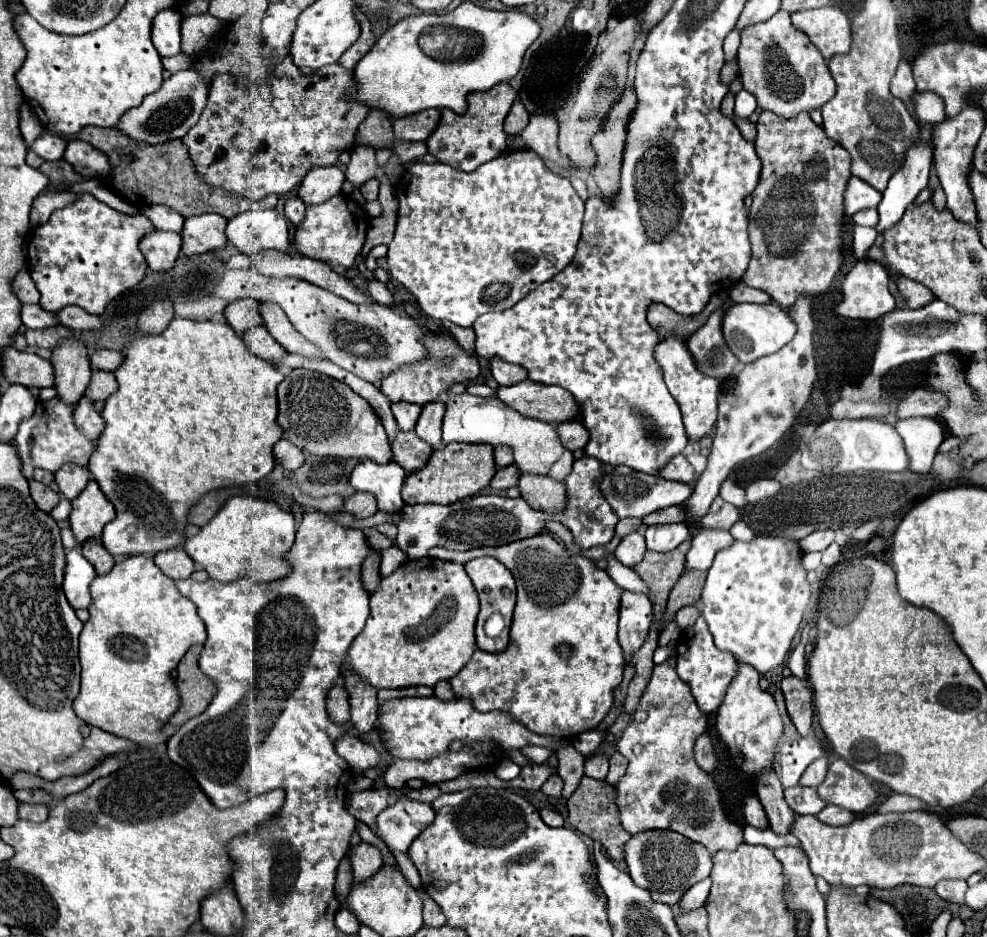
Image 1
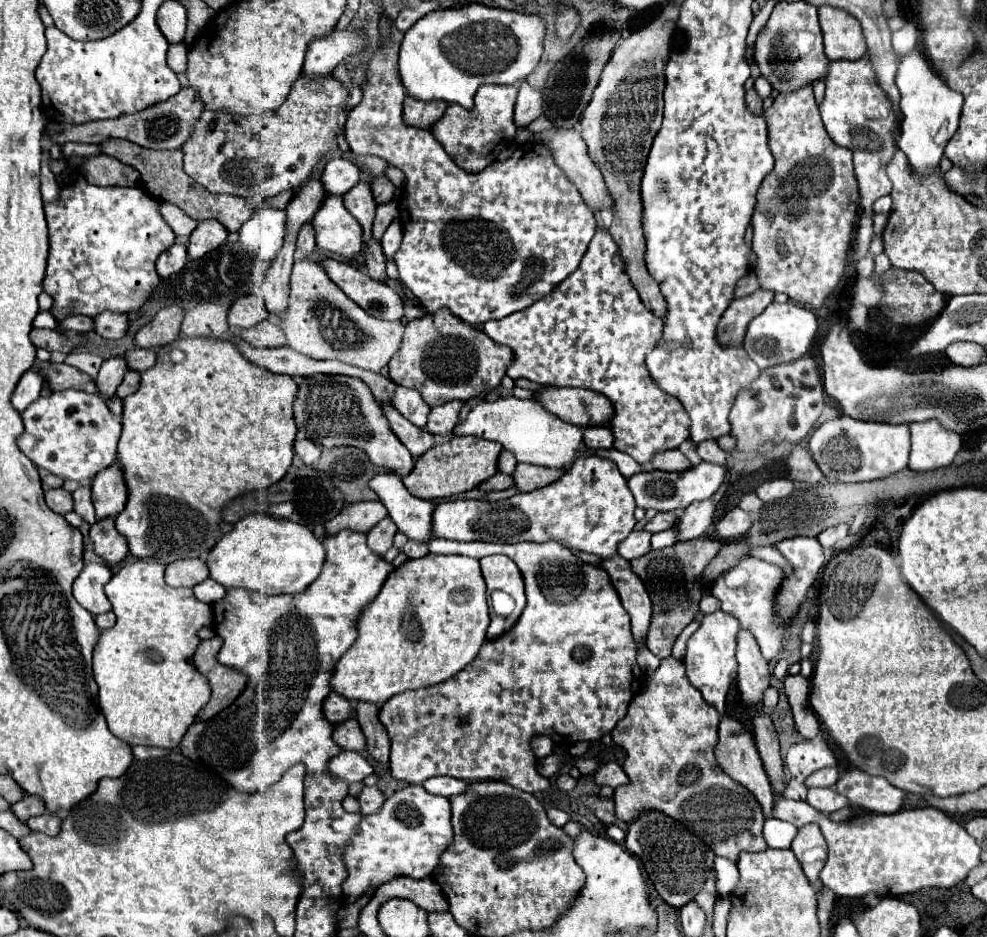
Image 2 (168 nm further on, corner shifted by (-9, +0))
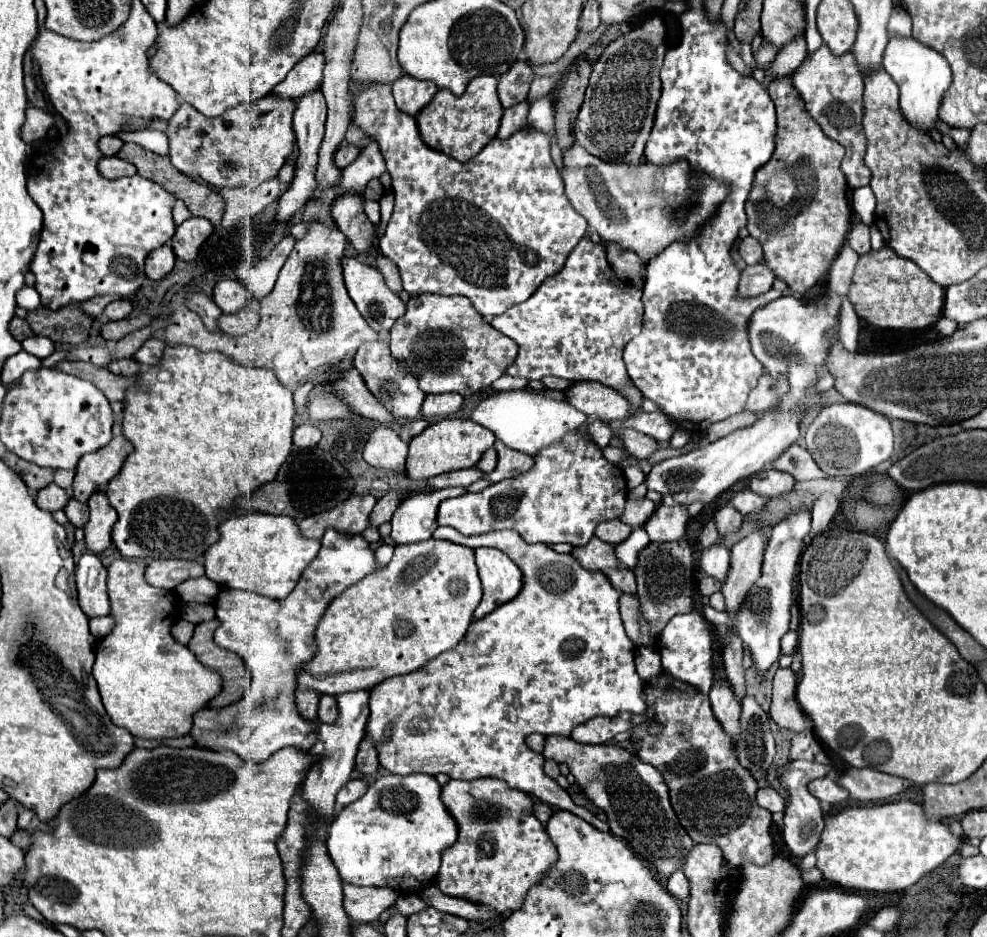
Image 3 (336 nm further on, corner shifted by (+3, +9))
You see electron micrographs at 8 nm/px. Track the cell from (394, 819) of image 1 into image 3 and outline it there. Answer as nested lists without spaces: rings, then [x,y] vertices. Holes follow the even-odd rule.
[[[386,774],[360,800],[338,812],[326,846],[344,884],[388,886],[400,894],[412,894],[436,876],[440,852],[456,836],[456,822],[440,802],[440,784],[434,776]]]

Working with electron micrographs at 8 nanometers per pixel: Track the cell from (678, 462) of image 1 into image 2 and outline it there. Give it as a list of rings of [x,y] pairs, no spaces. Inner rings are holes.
[[[670,449],[670,451],[660,451],[652,457],[652,469],[660,469],[660,471],[686,471],[690,465],[690,461],[682,455],[680,449]]]

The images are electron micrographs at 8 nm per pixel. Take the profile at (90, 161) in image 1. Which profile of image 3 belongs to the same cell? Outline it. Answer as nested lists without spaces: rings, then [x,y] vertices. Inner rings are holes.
[[[104,156],[98,162],[98,172],[104,178],[112,178],[114,180],[114,178],[120,178],[120,176],[134,176],[136,168],[130,162],[120,160],[118,156]]]

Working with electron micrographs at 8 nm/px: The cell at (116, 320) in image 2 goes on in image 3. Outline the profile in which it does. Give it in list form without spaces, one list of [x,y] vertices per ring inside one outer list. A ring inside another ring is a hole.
[[[114,300],[114,302],[110,302],[110,304],[104,308],[102,316],[104,316],[106,320],[122,320],[122,318],[126,318],[130,312],[132,312],[132,304],[130,304],[128,300]]]

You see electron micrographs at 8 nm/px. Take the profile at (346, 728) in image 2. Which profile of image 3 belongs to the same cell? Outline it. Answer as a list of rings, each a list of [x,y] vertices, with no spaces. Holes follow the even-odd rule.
[[[322,696],[320,708],[318,708],[318,720],[322,724],[334,724],[338,718],[338,704],[334,696]]]

